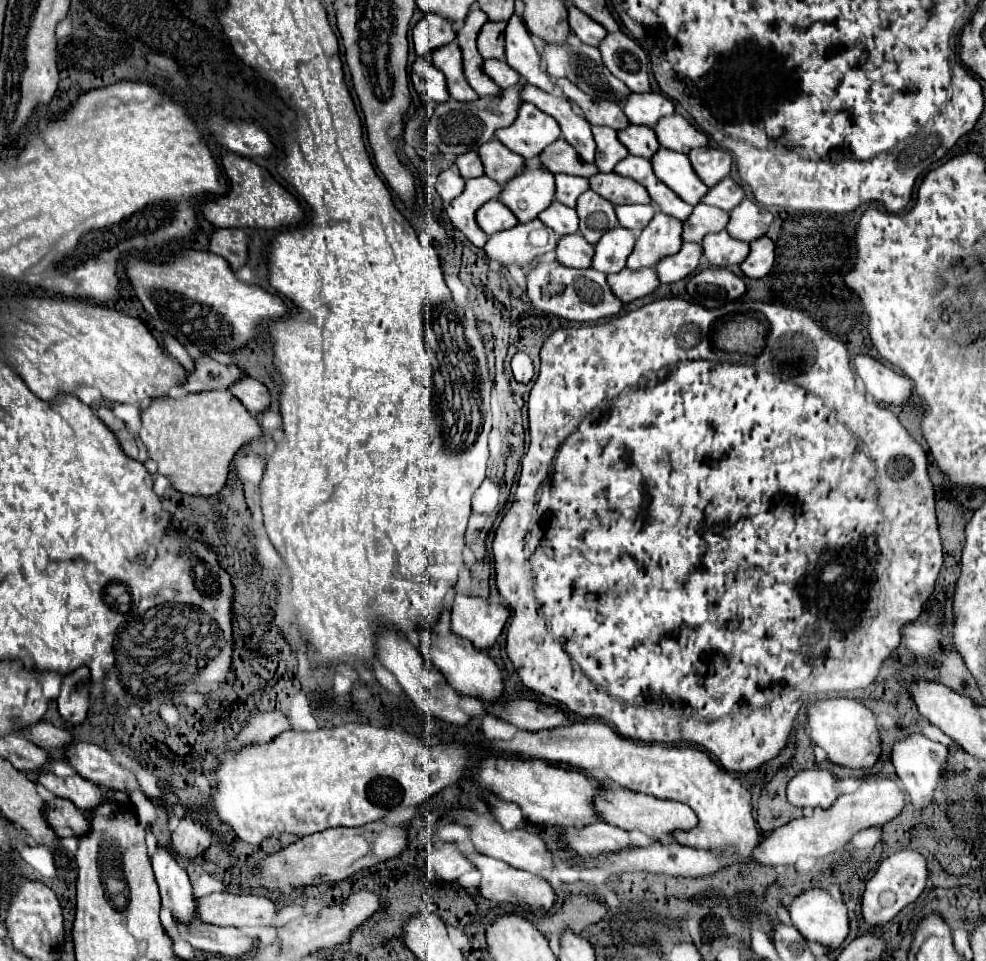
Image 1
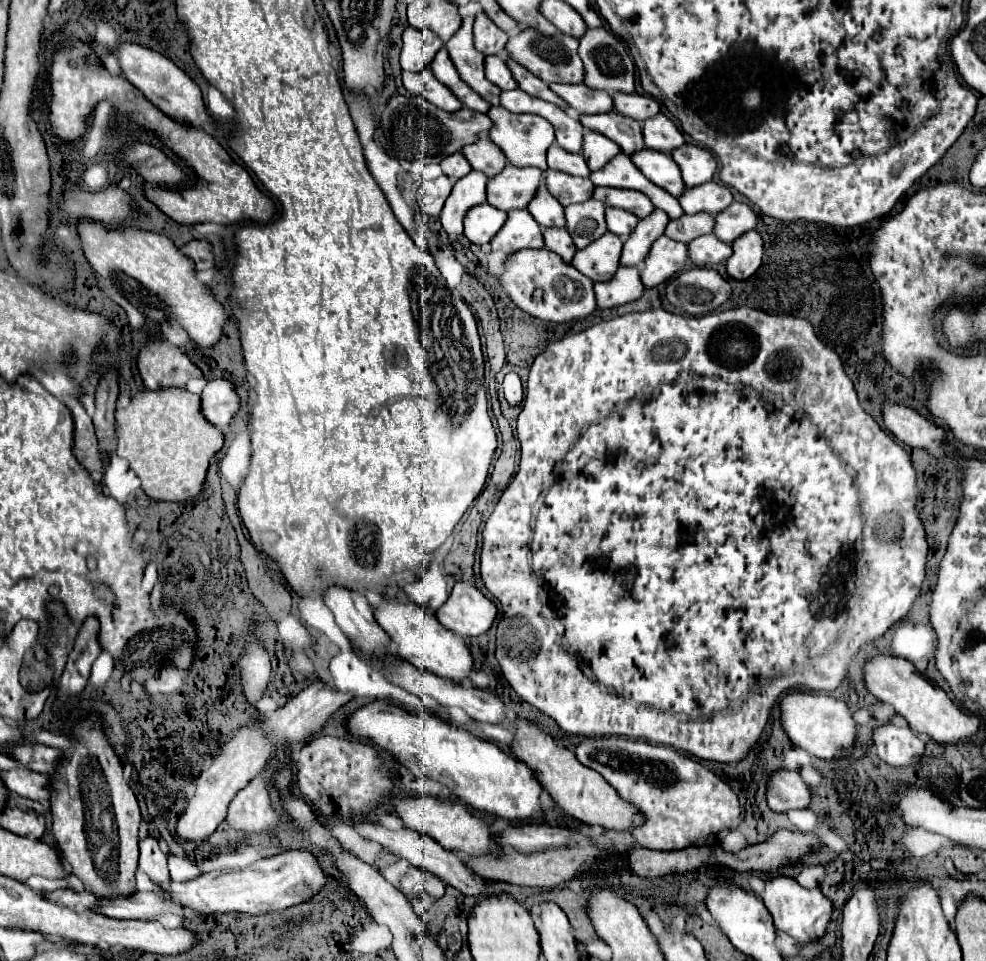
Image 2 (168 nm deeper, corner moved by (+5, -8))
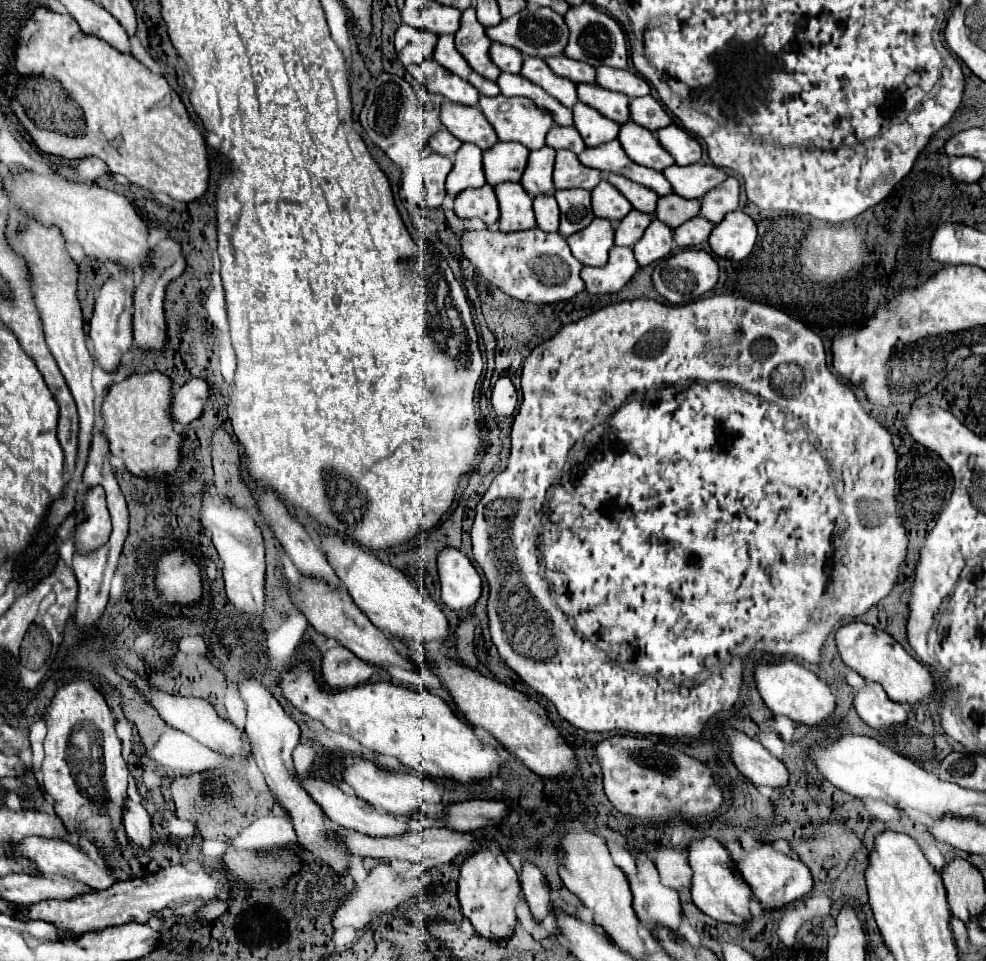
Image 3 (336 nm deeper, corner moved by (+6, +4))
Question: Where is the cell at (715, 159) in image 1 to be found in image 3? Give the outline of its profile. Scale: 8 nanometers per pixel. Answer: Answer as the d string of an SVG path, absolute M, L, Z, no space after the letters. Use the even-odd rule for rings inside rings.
M668 125L658 131L658 139L666 151L672 153L676 165L694 165L702 157L700 143L682 127Z

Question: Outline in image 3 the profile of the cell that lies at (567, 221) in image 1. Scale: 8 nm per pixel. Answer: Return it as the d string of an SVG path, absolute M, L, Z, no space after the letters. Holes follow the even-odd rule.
M542 147L542 149L530 153L526 171L524 171L522 181L520 181L530 197L554 193L554 185L552 185L554 155L556 155L556 151L550 147Z

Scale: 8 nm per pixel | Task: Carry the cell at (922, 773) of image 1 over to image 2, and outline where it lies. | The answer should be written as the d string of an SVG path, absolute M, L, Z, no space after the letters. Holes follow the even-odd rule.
M885 723L873 731L875 753L889 765L915 765L925 751L925 741L909 727Z

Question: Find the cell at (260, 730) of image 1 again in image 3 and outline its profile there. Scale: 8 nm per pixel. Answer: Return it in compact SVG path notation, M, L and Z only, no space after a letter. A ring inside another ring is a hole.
M338 645L334 649L328 649L320 663L320 675L324 685L330 689L346 689L356 687L370 679L370 675L376 671L374 665L364 663L354 653L350 653L346 647Z

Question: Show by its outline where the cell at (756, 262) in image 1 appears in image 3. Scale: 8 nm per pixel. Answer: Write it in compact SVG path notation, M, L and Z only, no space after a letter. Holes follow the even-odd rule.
M732 211L718 223L710 235L710 247L718 257L742 261L756 243L756 223L744 211Z

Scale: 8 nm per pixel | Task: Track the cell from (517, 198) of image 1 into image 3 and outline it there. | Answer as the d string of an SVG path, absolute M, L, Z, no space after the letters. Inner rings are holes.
M496 143L492 149L484 151L484 173L490 187L500 185L502 181L520 183L526 169L530 151L520 143Z

